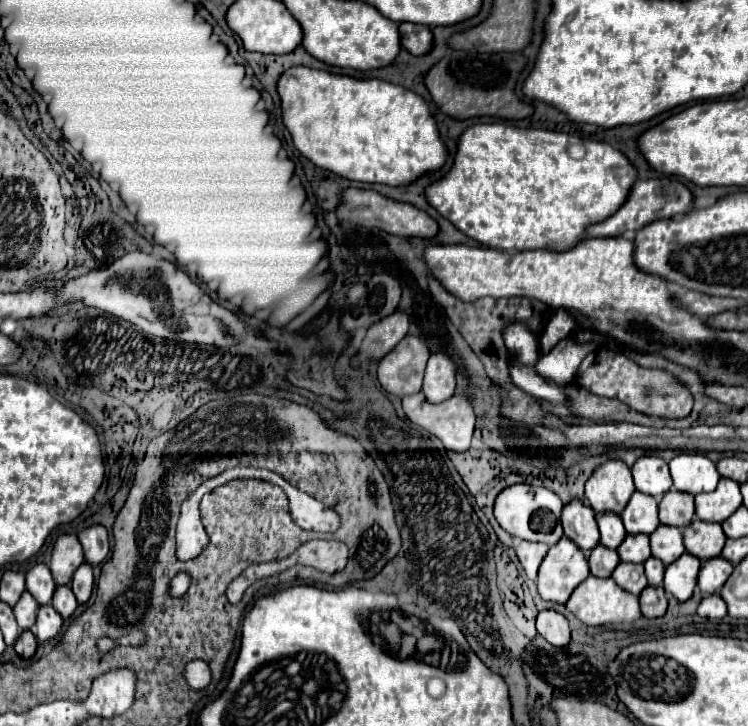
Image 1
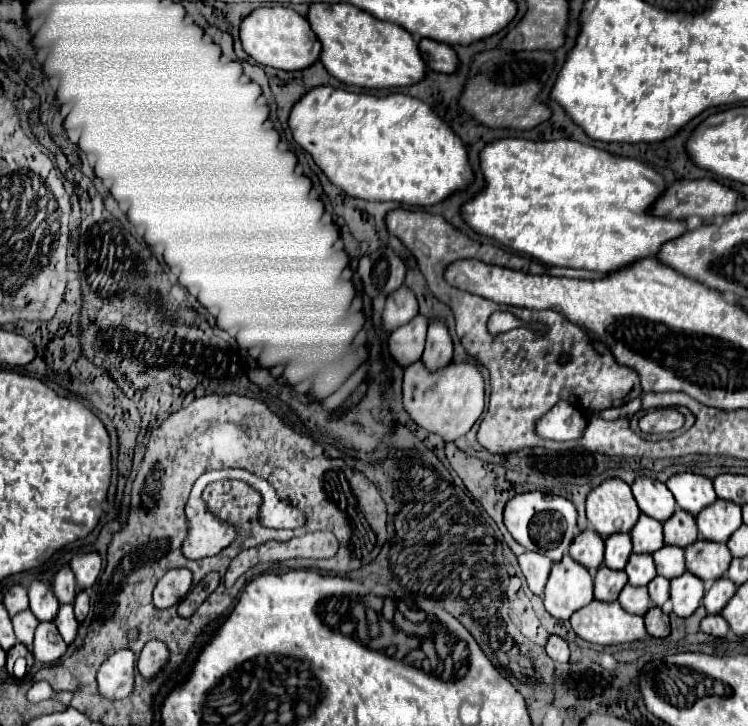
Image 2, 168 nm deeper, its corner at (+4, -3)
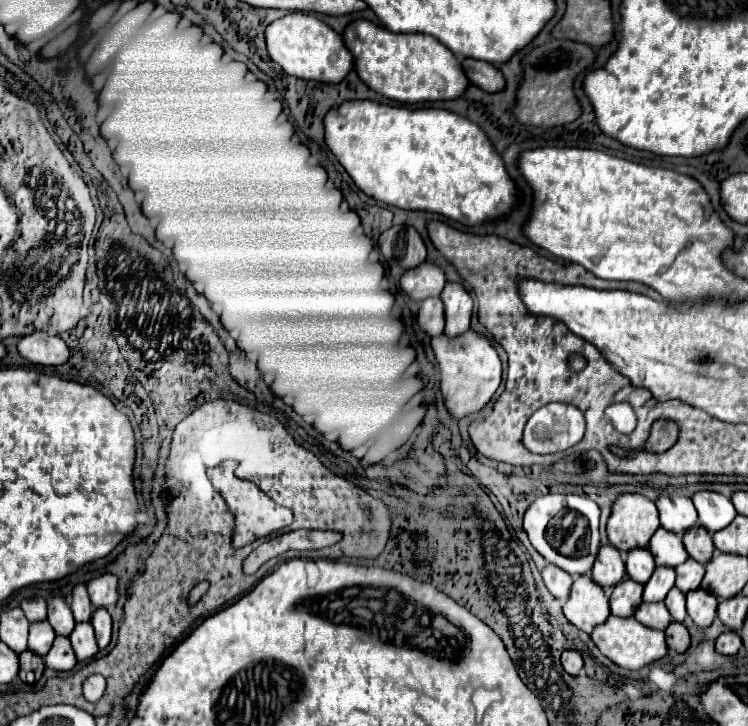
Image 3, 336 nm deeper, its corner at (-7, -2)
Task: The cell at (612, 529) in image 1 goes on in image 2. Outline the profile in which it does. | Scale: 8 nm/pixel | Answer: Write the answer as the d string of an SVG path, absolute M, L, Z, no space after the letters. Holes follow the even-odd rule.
M611 534L605 538L605 564L613 570L623 570L631 554L629 534Z

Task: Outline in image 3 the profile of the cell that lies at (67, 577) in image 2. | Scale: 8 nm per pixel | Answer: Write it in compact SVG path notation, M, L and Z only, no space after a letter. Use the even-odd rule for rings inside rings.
M78 585L72 593L74 601L72 601L72 613L74 613L74 619L76 623L82 623L82 621L90 621L94 609L92 609L92 603L90 603L90 597L86 593L86 587L84 585Z

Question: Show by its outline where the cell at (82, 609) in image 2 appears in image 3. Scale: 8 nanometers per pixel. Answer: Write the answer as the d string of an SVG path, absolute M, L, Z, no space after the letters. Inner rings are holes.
M96 609L92 615L92 627L96 631L96 641L100 649L106 649L112 639L112 619L106 609Z

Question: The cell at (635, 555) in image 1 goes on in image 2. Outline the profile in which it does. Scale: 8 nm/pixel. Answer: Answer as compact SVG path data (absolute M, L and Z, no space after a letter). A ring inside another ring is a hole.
M631 554L625 572L631 586L647 586L657 576L653 558L649 554Z

